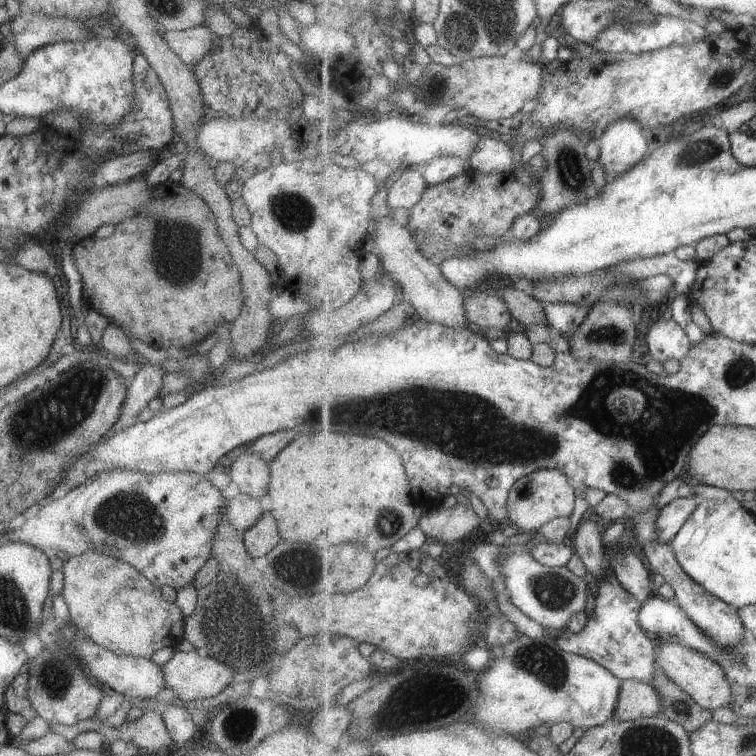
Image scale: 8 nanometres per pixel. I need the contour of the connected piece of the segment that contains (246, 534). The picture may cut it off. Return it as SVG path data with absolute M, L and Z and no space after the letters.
M269 511L263 512L261 518L241 534L243 544L252 557L266 555L282 540L276 527L276 522Z

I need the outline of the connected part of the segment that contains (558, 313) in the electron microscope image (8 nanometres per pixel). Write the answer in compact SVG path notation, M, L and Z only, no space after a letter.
M545 303L548 324L565 337L570 337L575 334L576 330L579 330L591 309L591 306L581 306L581 304Z

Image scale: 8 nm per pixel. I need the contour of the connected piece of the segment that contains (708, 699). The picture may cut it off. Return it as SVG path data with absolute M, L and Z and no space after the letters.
M673 638L659 646L655 661L656 667L661 668L671 680L675 680L675 684L679 684L689 696L695 699L699 706L712 711L721 707L731 707L733 686L729 684L721 664L717 664L707 654L703 654L703 652L699 652Z

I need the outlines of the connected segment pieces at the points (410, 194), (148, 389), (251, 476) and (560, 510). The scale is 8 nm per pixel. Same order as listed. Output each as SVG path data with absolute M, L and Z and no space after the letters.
M404 168L400 177L391 185L387 194L388 209L409 209L423 198L427 181L420 168Z
M144 361L125 390L119 418L111 424L111 428L107 430L101 440L107 440L107 438L111 438L111 434L121 432L138 422L137 415L147 406L147 402L151 398L159 396L163 375L163 370L157 365Z
M249 451L241 452L231 464L229 478L241 493L259 499L266 494L269 482L268 463Z
M539 469L523 476L513 485L508 498L508 518L520 532L538 534L539 528L559 517L569 517L575 510L577 494L570 477L559 469Z

